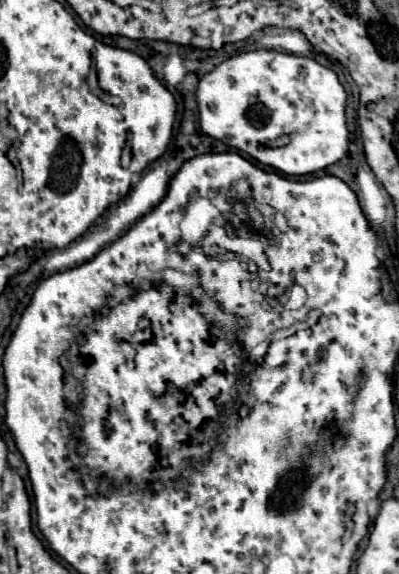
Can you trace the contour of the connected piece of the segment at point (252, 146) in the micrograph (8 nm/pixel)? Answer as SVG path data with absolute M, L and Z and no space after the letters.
M250 51L234 55L200 79L196 101L200 111L200 129L206 135L248 153L256 161L274 167L284 175L302 177L316 173L338 163L348 151L348 127L344 115L346 91L332 69L322 67L310 57L278 51Z

